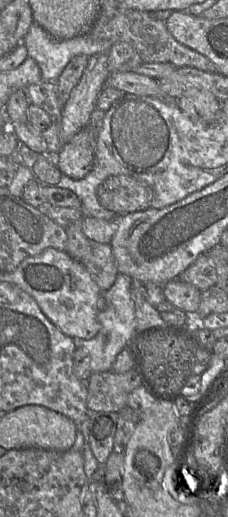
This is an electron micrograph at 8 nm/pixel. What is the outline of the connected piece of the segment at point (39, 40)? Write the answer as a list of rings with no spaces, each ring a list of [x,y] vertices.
[[[36,23],[30,26],[23,43],[27,47],[28,57],[38,63],[43,81],[49,83],[57,83],[64,68],[74,56],[108,53],[113,45],[108,40],[94,40],[87,35],[57,39]]]

